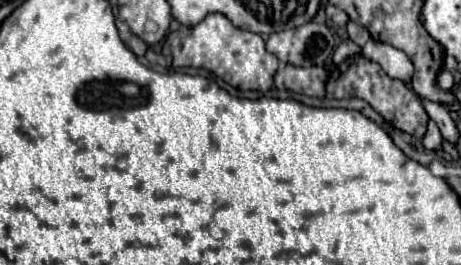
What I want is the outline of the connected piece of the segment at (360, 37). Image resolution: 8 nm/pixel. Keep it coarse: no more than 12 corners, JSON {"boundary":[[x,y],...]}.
{"boundary":[[347,22],[347,32],[353,42],[363,46],[371,40],[369,30],[355,22]]}

